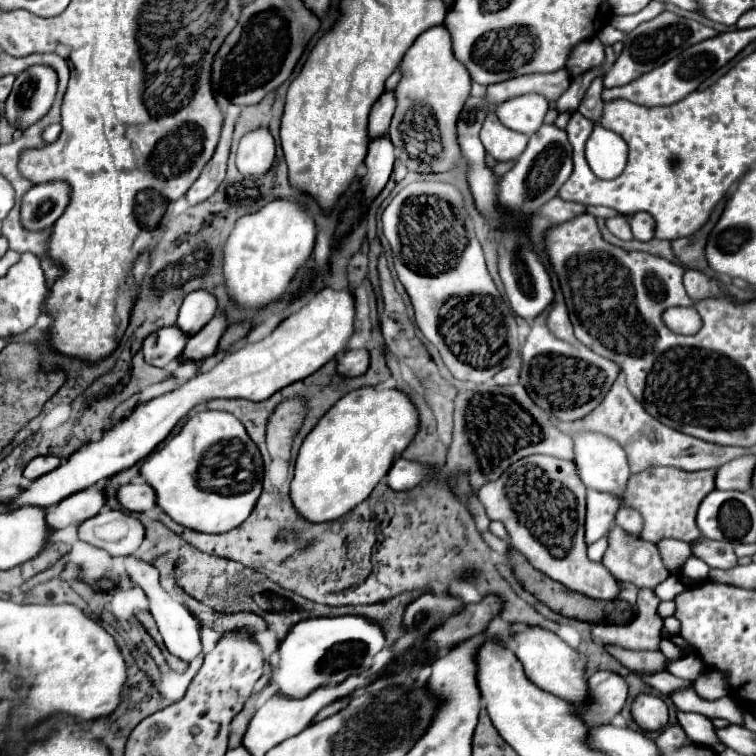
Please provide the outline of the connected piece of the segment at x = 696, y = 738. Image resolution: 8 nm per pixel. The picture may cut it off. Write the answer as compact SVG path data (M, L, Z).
M678 711L676 717L678 717L680 727L686 731L686 735L694 743L702 743L706 747L720 743L716 737L716 729L708 717L700 715L700 713L682 713L682 711Z

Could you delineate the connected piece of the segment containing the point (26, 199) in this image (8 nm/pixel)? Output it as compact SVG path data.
M52 181L32 187L22 197L20 207L22 227L28 231L42 231L52 227L54 221L58 221L58 217L70 203L68 191L70 189L66 187L64 181Z

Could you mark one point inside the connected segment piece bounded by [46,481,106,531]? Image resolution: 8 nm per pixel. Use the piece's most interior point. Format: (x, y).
(85, 504)

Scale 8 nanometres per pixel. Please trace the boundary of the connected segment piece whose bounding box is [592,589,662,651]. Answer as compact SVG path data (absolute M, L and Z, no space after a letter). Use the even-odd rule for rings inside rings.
M640 589L638 593L638 617L626 625L598 623L592 629L592 637L596 643L614 643L624 649L658 649L662 637L662 619L656 615L660 599L652 593L652 589Z

